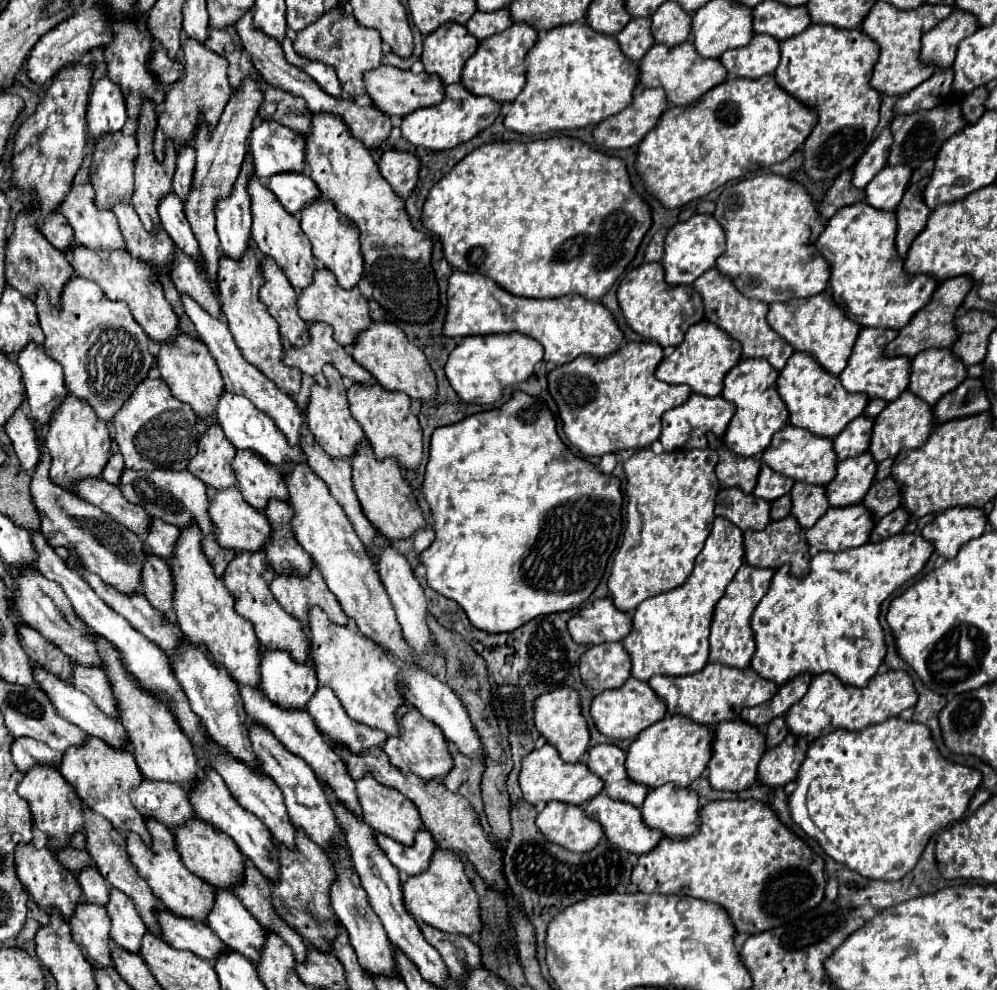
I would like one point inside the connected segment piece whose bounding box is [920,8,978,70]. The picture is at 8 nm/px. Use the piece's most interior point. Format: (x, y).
(939, 46)

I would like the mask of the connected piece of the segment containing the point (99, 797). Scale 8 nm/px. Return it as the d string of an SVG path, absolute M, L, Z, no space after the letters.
M88 738L86 746L82 748L72 746L64 752L60 774L70 782L70 786L74 786L76 794L90 810L110 820L116 830L136 832L144 840L144 844L152 846L152 836L146 830L146 822L140 818L140 814L136 814L136 808L132 806L128 796L130 790L134 790L142 782L142 774L130 752L114 750L98 738Z

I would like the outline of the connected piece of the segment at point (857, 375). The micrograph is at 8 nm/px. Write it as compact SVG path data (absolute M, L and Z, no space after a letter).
M862 330L860 332L860 336L854 344L854 352L848 360L848 366L840 374L842 386L848 392L864 392L870 398L882 398L886 402L892 402L908 388L908 374L912 368L912 358L904 358L904 356L886 358L884 356L886 344L890 340L894 340L896 334L898 332L894 332L894 330Z

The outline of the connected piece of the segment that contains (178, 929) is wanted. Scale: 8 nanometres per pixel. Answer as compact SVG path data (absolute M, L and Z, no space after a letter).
M158 910L156 916L160 920L162 938L174 948L188 950L208 962L216 962L216 954L220 954L220 950L228 950L228 946L224 946L224 942L220 942L204 922L180 918L168 910Z

